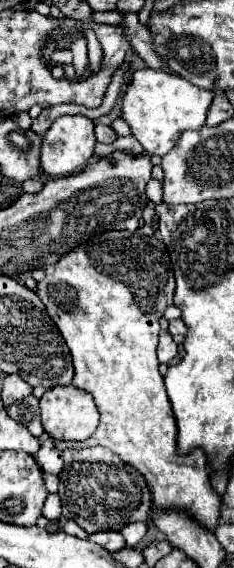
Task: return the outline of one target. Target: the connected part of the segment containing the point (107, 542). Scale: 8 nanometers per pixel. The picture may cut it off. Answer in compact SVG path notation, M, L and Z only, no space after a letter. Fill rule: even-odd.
M109 530L109 532L95 532L95 534L89 536L89 540L91 542L101 542L101 546L105 550L109 550L109 552L125 548L125 540L123 540L121 532L113 532L113 530Z

